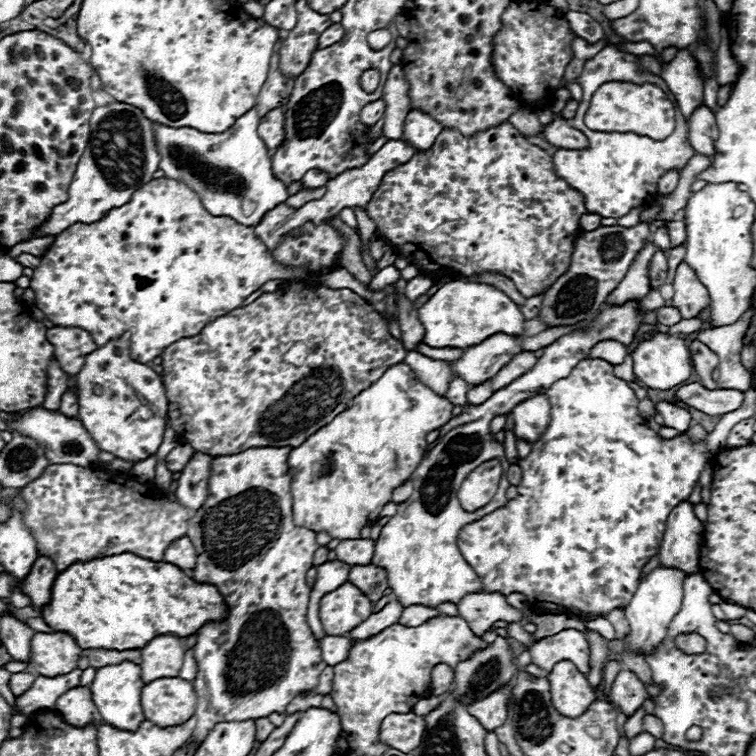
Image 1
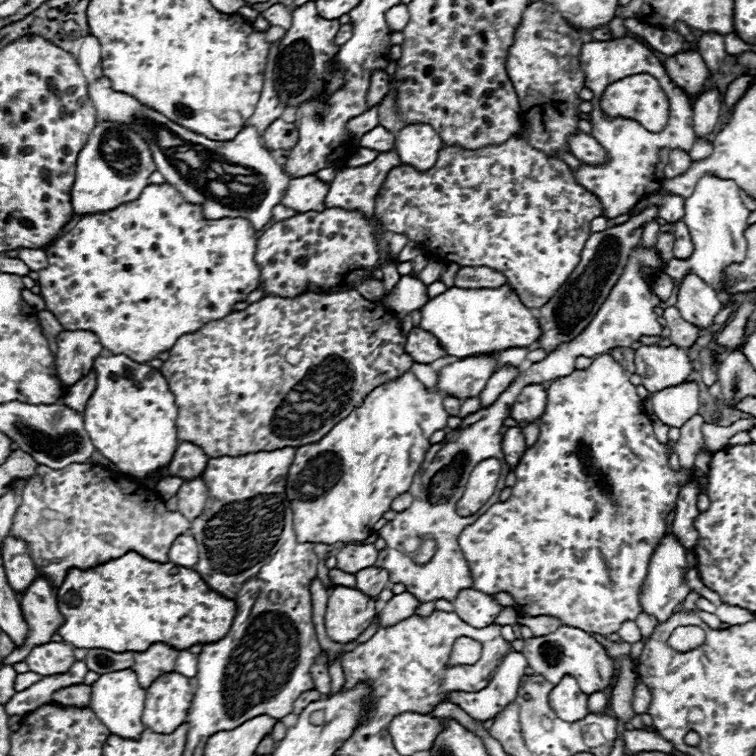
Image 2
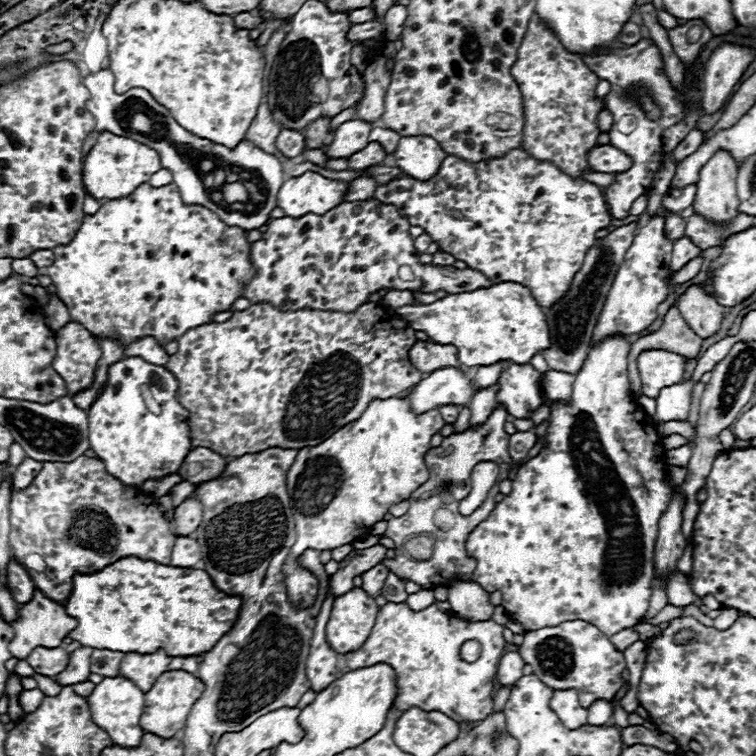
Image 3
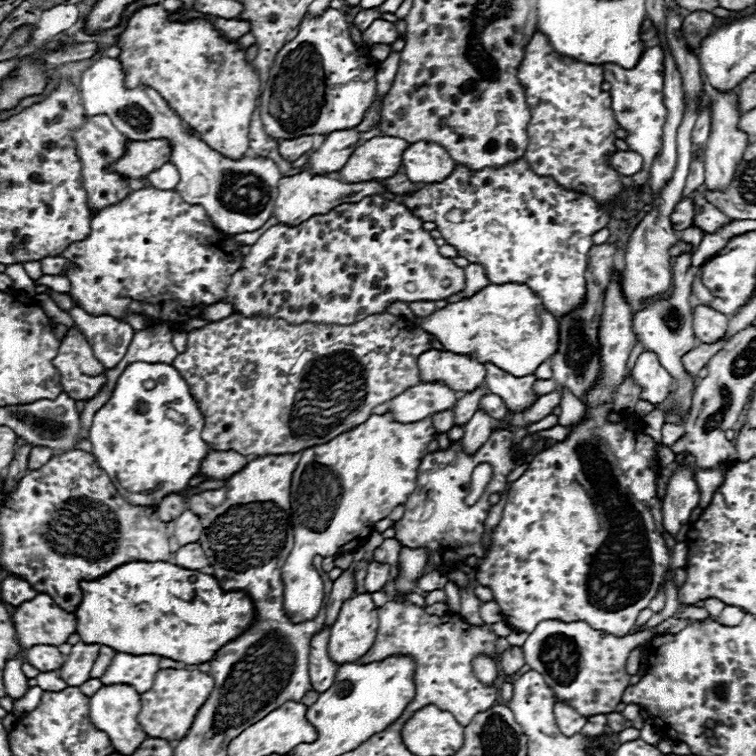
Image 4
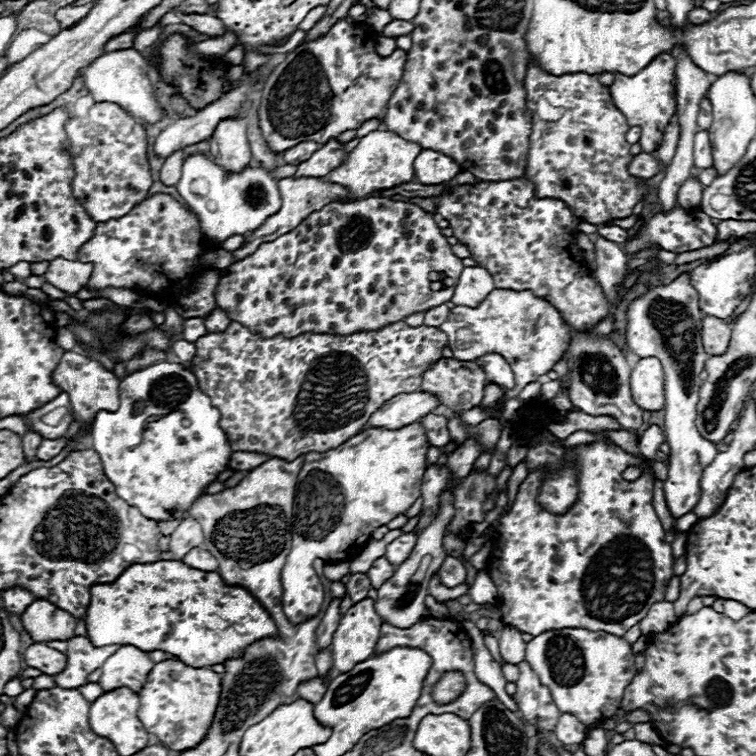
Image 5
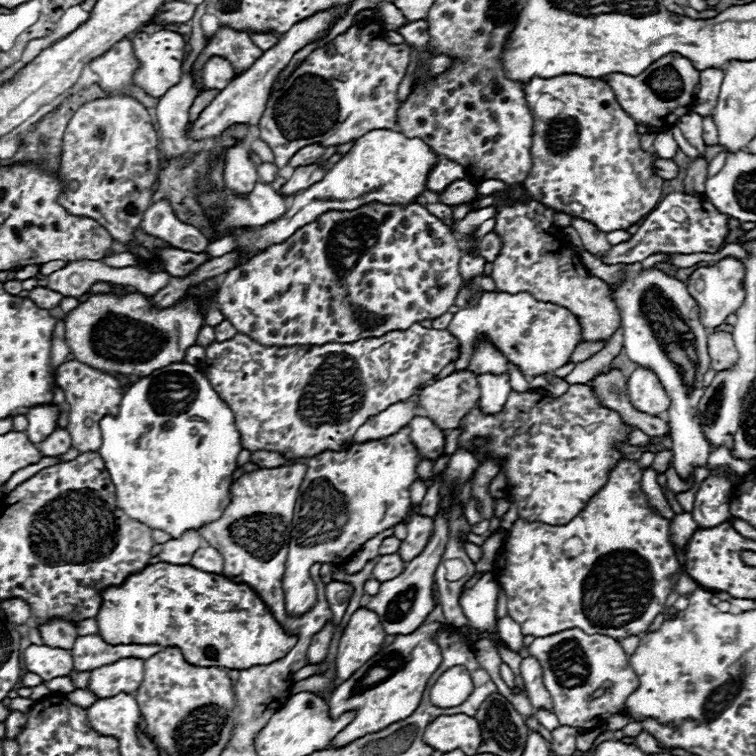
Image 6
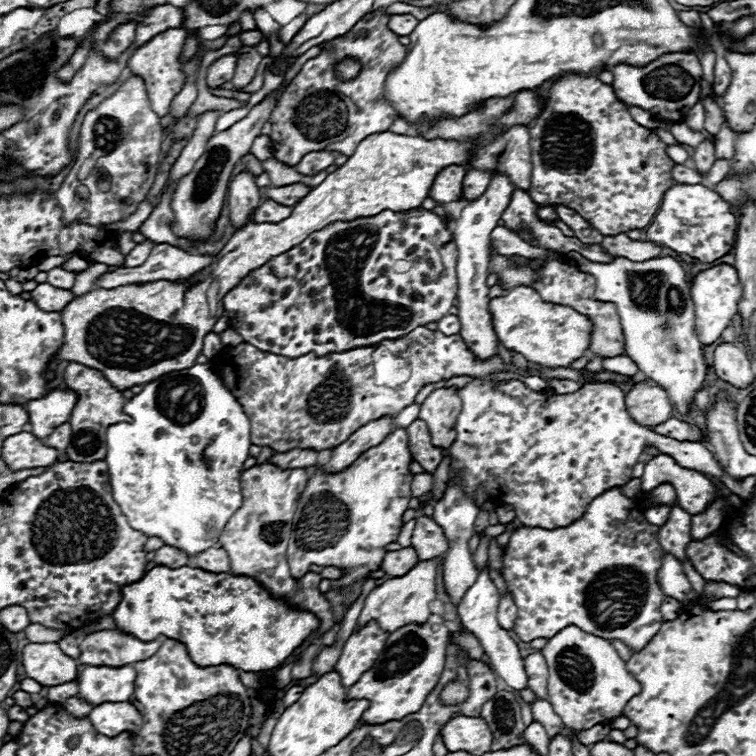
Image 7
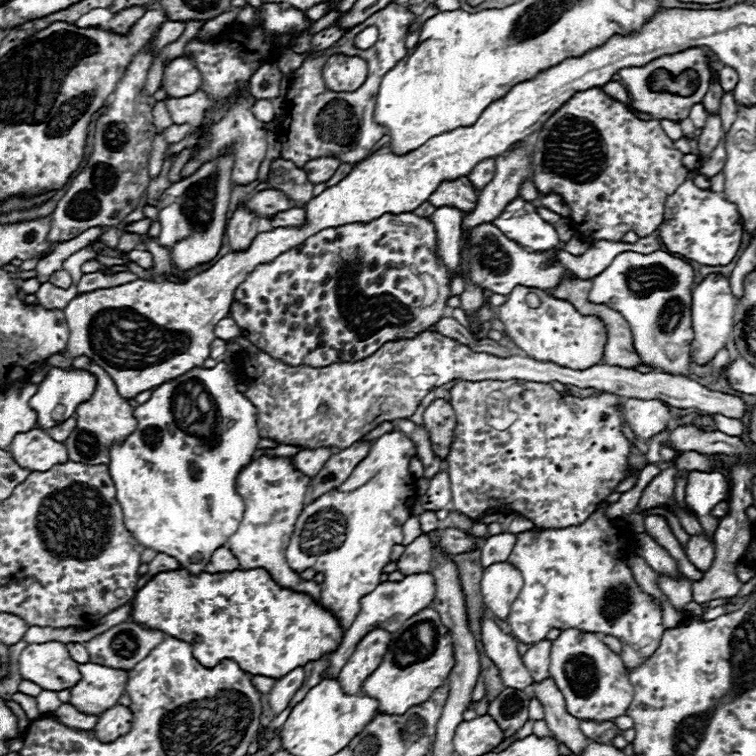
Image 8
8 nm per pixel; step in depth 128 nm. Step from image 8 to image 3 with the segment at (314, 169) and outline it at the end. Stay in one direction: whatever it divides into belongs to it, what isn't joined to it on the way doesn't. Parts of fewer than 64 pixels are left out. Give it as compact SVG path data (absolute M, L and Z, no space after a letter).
M280 130L276 146L288 158L300 156L304 152L304 134L296 130Z

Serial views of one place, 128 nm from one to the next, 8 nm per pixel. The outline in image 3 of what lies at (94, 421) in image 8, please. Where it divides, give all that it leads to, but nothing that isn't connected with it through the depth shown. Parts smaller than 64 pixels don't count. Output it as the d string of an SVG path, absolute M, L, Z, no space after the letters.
M68 322L56 332L58 352L52 368L60 372L66 382L70 396L90 388L94 384L94 372L100 358L100 346L94 334L90 334L82 324Z

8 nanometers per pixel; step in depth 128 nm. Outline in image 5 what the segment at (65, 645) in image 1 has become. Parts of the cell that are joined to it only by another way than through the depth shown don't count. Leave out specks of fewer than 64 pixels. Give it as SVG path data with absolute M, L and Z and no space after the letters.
M32 644L24 650L24 662L30 668L38 668L42 674L54 676L66 668L68 658L64 652L48 648L46 644Z

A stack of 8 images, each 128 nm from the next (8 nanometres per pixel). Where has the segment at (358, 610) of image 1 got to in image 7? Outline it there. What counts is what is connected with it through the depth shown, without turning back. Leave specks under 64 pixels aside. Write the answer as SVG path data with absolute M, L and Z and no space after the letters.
M368 622L360 632L354 632L342 648L342 656L336 664L336 672L342 678L342 684L350 688L356 680L372 668L378 654L382 652L388 640L388 632L384 632L376 622Z

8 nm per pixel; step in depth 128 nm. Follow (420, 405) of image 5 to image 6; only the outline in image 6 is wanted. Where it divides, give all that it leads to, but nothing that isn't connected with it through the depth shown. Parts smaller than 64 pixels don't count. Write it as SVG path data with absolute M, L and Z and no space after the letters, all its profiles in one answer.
M400 402L388 406L384 412L372 416L362 424L356 432L356 436L350 440L350 444L362 444L368 440L380 440L390 434L396 434L400 428L404 428L414 416L416 416L416 402Z

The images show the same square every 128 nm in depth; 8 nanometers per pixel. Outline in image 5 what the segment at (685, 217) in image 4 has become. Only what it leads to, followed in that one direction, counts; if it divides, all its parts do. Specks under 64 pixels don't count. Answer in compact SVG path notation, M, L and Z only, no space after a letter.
M688 178L678 190L678 204L684 208L696 208L702 200L702 184L698 178Z

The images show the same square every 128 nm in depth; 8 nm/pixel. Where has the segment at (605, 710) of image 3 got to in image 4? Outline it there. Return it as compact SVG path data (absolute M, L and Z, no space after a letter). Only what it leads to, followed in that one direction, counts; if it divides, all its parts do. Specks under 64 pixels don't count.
M590 716L580 734L582 736L590 736L590 738L592 736L598 736L598 734L602 734L608 728L606 724L608 724L608 718L606 716Z

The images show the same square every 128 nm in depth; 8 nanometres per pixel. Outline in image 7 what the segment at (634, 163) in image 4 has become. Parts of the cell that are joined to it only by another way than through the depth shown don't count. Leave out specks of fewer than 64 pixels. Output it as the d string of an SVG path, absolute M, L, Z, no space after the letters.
M676 164L676 168L672 170L672 178L680 184L702 184L704 176L700 172L696 172L694 168L686 168L682 164Z

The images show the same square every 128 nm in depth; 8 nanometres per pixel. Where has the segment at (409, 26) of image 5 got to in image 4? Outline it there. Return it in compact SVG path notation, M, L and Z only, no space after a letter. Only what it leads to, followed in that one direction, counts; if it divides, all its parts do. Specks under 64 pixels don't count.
M374 20L370 24L368 30L362 32L362 38L368 46L372 44L392 44L398 38L398 28L394 22L386 22L386 20Z

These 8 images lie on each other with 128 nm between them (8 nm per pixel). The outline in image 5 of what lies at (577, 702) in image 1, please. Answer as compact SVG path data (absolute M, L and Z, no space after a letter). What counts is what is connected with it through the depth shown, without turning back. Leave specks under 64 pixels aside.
M562 714L560 720L554 726L554 734L564 746L574 746L574 744L580 744L586 738L586 726L580 724L574 716Z

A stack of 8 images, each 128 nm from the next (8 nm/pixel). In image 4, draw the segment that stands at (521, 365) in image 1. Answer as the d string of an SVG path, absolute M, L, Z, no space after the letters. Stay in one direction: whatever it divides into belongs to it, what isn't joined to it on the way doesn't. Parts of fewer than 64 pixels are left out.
M478 410L472 416L472 420L468 420L468 424L464 426L464 436L460 440L466 454L474 454L490 438L492 424L494 420L488 414L484 414L482 410Z

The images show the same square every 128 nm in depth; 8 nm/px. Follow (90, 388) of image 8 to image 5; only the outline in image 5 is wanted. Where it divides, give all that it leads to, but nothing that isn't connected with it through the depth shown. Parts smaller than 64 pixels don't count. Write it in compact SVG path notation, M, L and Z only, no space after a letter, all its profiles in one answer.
M28 430L28 432L22 436L24 454L28 456L26 462L32 462L32 460L34 460L34 456L36 456L36 448L40 446L40 440L42 440L42 436L40 436L38 432L34 432L34 430Z

